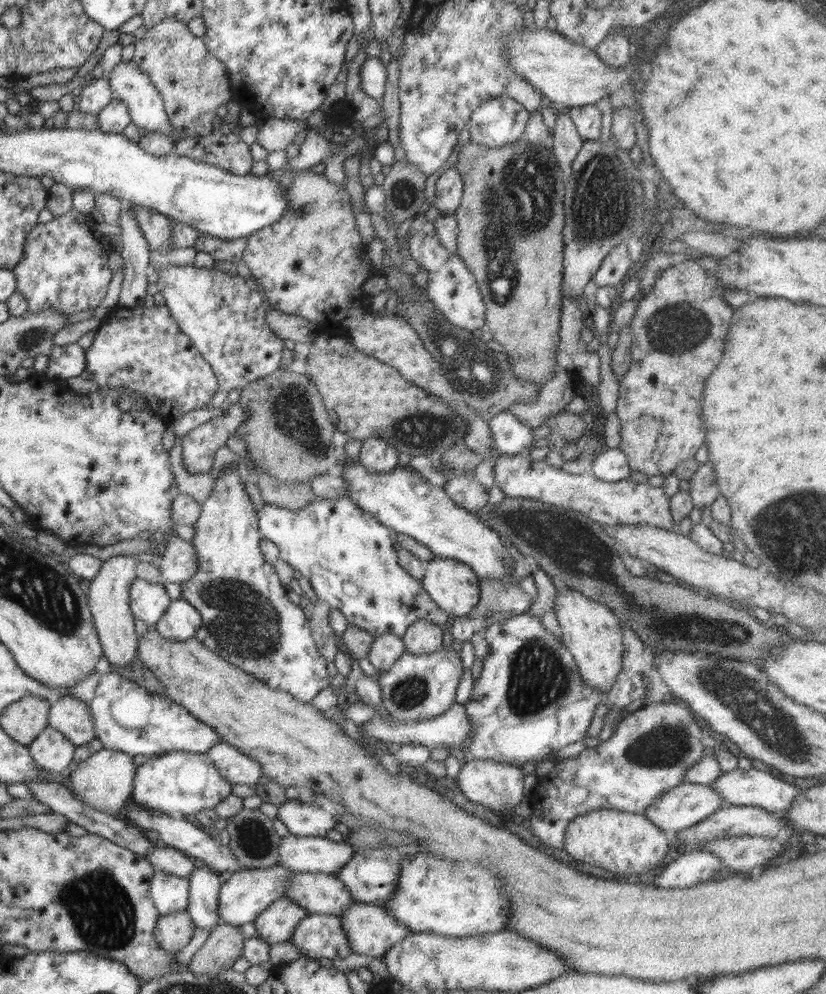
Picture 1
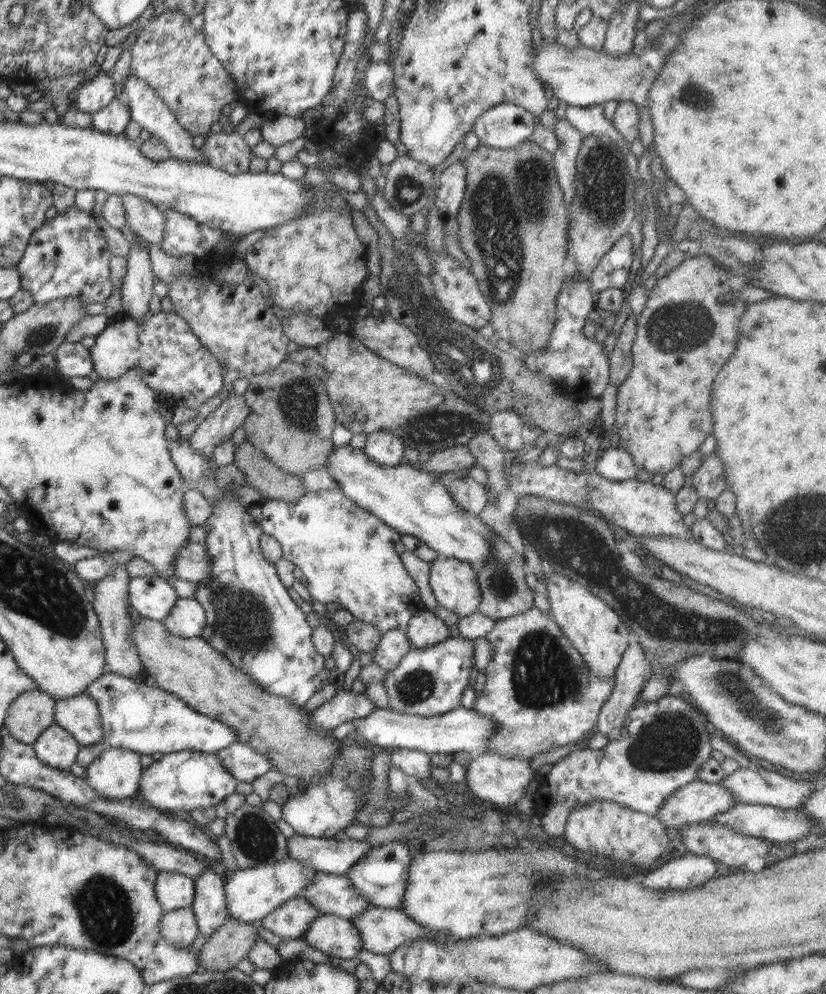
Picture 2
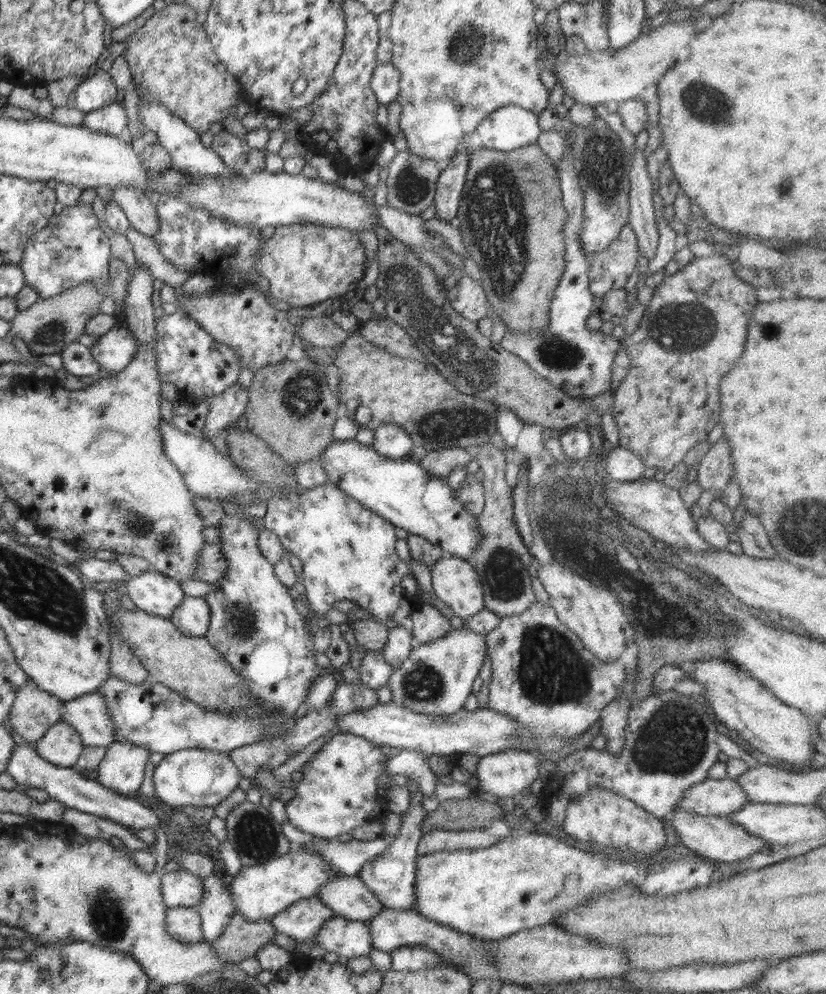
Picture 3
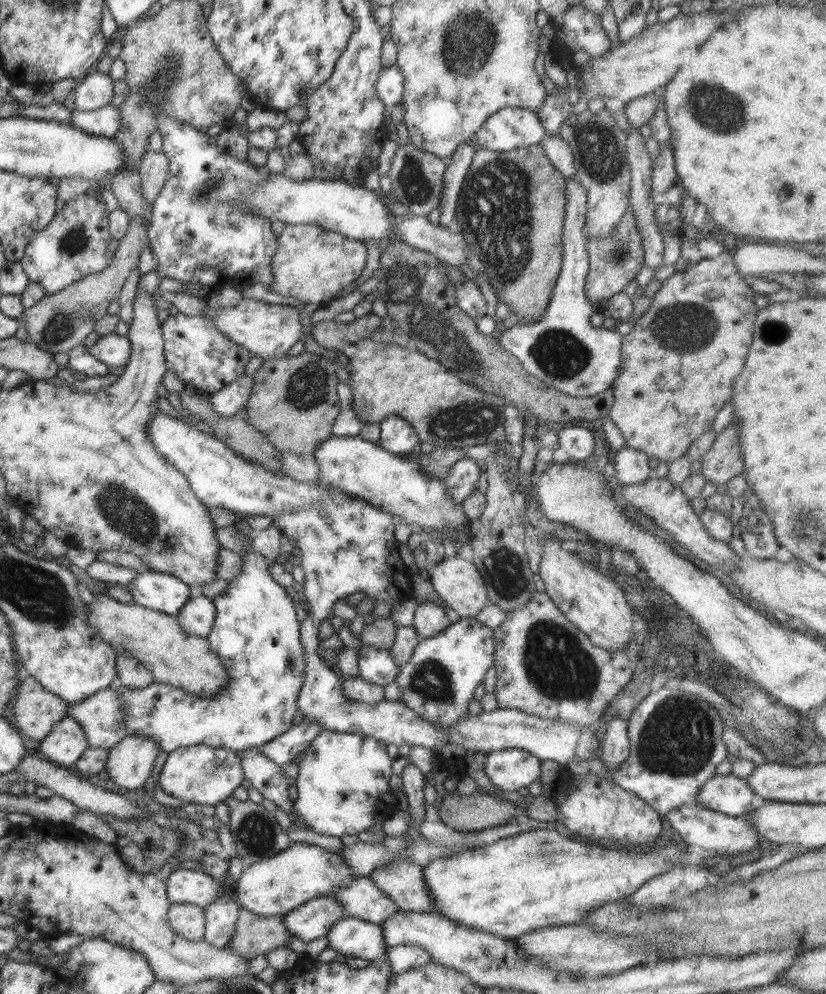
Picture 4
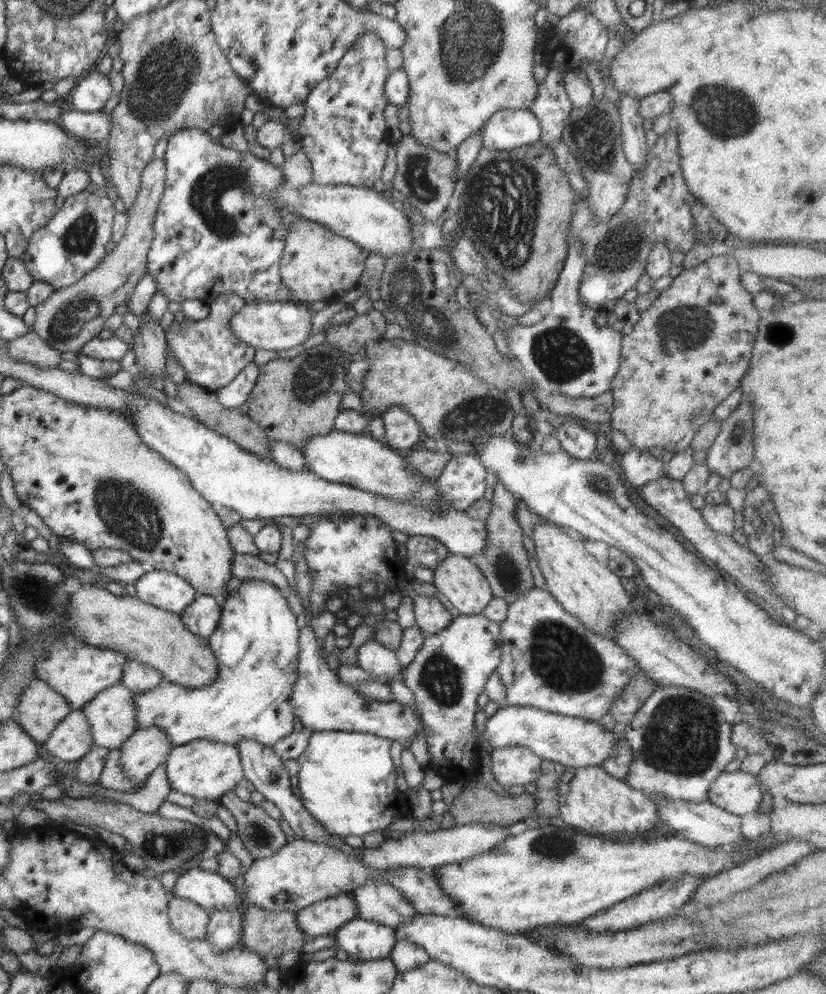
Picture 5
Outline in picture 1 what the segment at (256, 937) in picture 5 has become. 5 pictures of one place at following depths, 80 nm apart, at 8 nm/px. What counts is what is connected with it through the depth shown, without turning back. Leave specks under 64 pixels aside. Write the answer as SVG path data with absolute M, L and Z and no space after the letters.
M220 923L211 930L208 940L206 940L206 943L192 956L187 968L196 976L210 976L218 974L220 971L230 970L234 961L238 956L241 956L246 940L248 939L245 939L242 935L240 927L232 927L232 925Z

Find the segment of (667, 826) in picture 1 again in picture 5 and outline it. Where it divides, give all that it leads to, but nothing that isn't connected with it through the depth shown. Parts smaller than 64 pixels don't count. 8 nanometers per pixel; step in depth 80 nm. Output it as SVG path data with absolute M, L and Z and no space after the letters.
M737 769L728 773L722 772L711 782L707 800L742 817L758 809L764 790L757 774Z

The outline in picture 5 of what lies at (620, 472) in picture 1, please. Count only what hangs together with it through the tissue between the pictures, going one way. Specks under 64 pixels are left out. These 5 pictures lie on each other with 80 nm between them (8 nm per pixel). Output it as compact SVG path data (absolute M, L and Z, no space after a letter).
M632 449L624 453L622 460L618 460L619 469L622 469L629 486L641 487L657 478L668 476L664 472L663 460L655 458L648 451Z

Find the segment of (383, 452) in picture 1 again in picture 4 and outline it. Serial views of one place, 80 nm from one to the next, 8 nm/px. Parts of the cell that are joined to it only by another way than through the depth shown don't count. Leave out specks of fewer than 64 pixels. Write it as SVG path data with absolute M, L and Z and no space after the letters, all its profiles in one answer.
M398 416L386 417L380 423L380 430L382 432L376 444L394 455L410 453L420 444L412 425Z

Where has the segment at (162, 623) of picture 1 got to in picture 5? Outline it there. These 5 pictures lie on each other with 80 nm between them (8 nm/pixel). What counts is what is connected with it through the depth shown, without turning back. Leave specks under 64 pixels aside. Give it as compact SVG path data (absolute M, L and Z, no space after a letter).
M197 594L179 615L192 634L208 638L216 630L221 614L222 607L218 597Z

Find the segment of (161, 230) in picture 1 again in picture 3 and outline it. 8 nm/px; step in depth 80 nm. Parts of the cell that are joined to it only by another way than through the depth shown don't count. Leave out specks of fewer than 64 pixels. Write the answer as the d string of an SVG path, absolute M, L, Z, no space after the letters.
M120 187L114 191L112 200L124 211L130 226L152 237L159 228L159 220L155 207L154 197L144 191L132 187Z

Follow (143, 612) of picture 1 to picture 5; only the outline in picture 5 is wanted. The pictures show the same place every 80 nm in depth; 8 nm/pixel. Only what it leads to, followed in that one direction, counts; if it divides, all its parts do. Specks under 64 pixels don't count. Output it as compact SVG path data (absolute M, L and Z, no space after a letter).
M152 570L144 573L133 585L131 592L156 608L180 614L198 594L195 588L173 572Z

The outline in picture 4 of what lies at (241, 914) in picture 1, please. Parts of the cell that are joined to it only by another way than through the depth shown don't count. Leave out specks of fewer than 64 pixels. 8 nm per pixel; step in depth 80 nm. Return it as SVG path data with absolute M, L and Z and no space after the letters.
M292 842L286 850L272 859L263 859L244 866L236 884L236 896L242 907L258 916L274 916L292 912L308 900L330 896L336 890L348 886L359 876L335 851L327 851L317 845Z

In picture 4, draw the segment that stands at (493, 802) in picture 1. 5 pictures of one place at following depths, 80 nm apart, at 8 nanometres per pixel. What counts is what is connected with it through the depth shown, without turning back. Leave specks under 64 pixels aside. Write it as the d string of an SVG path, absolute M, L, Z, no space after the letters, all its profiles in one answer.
M505 748L486 754L484 772L496 788L514 792L539 780L540 759L520 748Z

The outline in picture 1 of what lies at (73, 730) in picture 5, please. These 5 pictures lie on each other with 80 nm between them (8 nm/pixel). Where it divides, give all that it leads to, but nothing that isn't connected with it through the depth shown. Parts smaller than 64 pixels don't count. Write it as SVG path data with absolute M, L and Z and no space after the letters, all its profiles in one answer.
M51 726L46 727L27 747L37 767L51 774L66 773L75 751L75 744Z

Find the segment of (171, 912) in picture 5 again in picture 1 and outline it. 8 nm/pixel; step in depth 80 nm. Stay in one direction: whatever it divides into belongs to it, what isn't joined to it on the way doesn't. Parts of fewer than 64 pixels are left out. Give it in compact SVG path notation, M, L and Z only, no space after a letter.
M186 910L166 916L160 915L153 930L154 938L160 948L163 948L168 954L176 955L189 944L195 928Z

